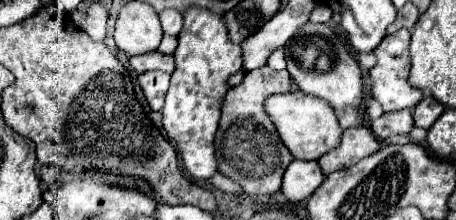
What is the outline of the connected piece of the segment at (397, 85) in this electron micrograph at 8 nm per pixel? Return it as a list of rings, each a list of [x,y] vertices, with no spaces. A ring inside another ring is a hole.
[[[400,28],[398,32],[386,36],[378,48],[374,50],[378,62],[370,70],[370,76],[374,80],[372,84],[372,96],[382,104],[384,112],[392,110],[404,110],[404,108],[414,108],[422,100],[422,90],[412,88],[408,84],[408,72],[410,72],[410,30]]]

